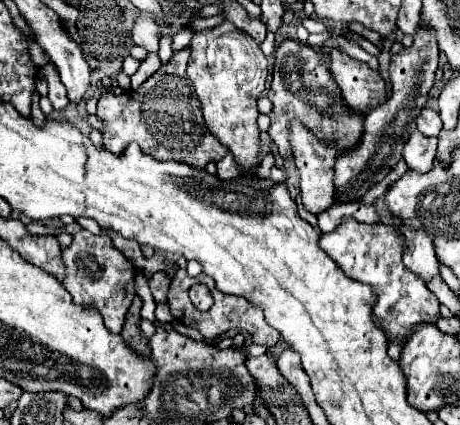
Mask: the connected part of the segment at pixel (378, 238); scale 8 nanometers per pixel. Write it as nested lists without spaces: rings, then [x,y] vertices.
[[[346,219],[334,233],[324,233],[320,239],[320,247],[328,251],[328,255],[346,271],[348,277],[370,283],[378,293],[378,301],[374,307],[374,317],[382,323],[382,329],[388,335],[390,347],[388,353],[398,362],[402,343],[408,333],[420,323],[436,323],[440,317],[440,303],[436,295],[402,263],[404,253],[404,237],[396,225],[364,225],[354,219]]]

